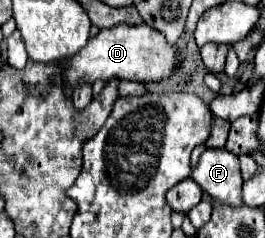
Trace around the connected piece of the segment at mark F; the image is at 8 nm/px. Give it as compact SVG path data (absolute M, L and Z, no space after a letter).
M207 148L191 178L217 202L229 206L241 206L241 186L243 178L239 172L239 160L227 148Z

